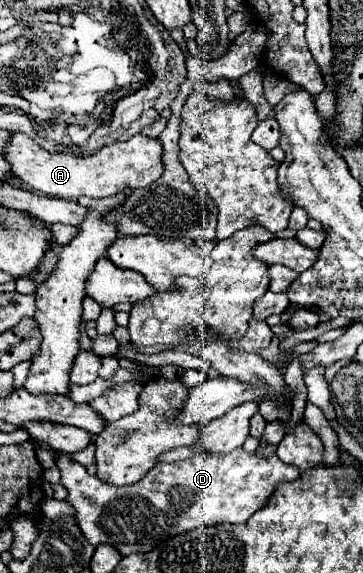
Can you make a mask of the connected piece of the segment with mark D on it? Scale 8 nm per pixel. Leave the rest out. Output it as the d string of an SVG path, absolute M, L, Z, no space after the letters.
M236 448L234 452L222 454L222 456L210 456L210 454L198 454L190 460L184 462L174 462L174 464L166 464L166 462L158 462L140 482L132 484L132 486L112 486L112 484L104 484L100 478L90 476L86 472L86 468L78 462L74 462L68 454L58 454L58 470L62 472L62 486L68 490L68 498L66 502L74 508L74 520L78 524L78 528L82 530L82 534L86 536L86 540L92 546L98 546L102 542L112 544L114 548L118 548L118 552L122 556L134 554L134 552L150 552L158 542L194 530L198 526L214 526L220 522L230 522L230 524L238 524L248 520L256 510L260 510L266 500L270 498L270 494L276 490L278 484L282 482L292 482L298 480L300 470L294 466L286 466L282 464L282 460L278 460L276 454L272 456L258 456L258 454L250 454L244 452L242 448Z

